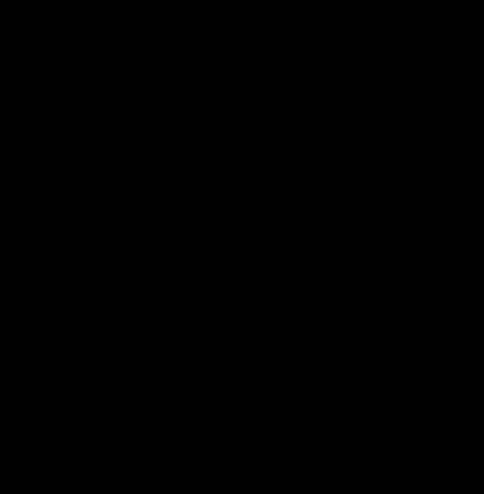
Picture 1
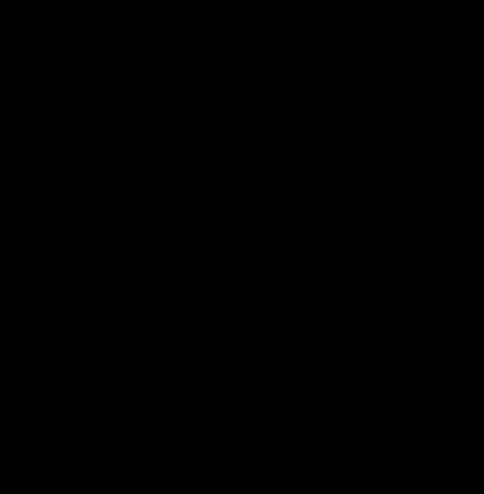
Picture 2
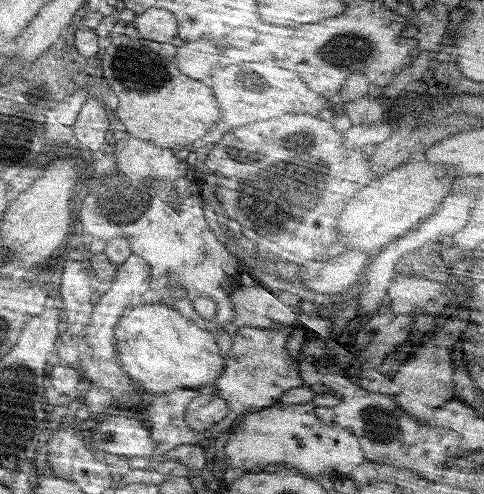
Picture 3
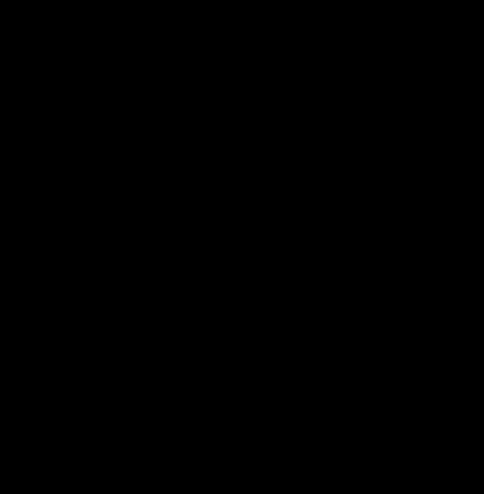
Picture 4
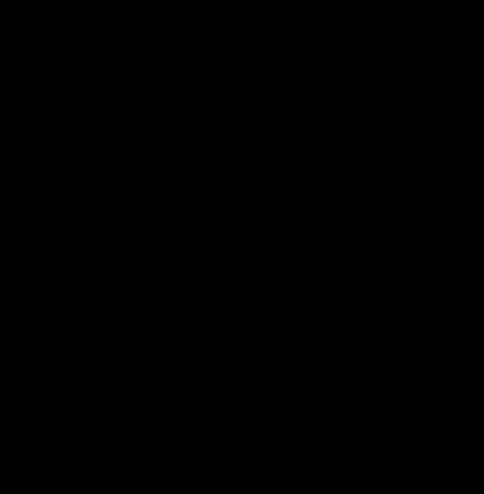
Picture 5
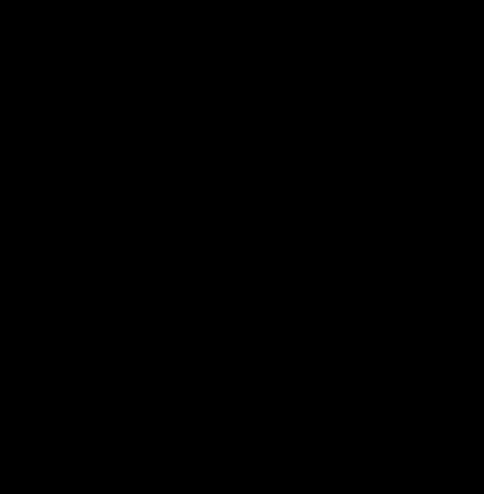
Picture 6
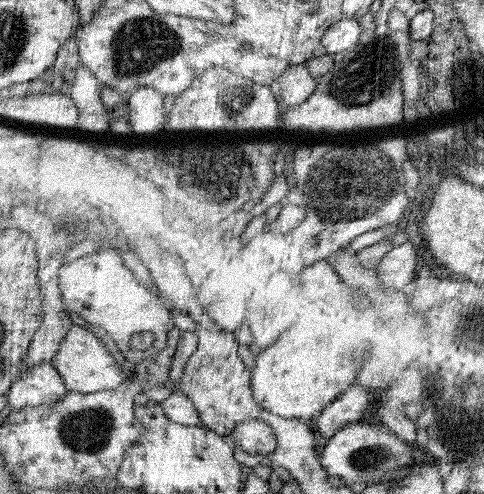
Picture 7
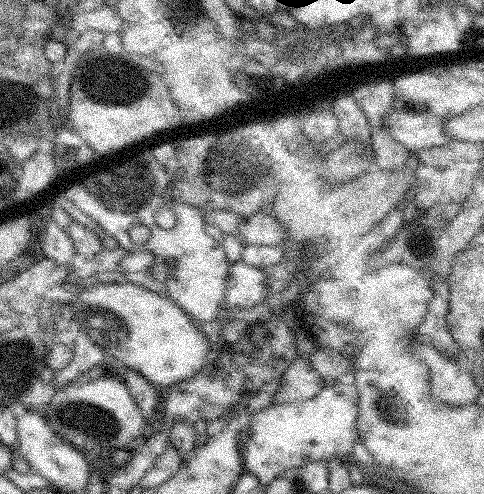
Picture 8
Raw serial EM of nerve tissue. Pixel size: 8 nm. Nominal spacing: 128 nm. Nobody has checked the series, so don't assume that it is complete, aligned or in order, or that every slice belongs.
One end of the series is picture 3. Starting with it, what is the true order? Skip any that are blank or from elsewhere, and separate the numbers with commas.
3, 7, 8

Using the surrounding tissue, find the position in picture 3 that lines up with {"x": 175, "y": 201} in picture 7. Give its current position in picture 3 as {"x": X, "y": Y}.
{"x": 306, "y": 235}

